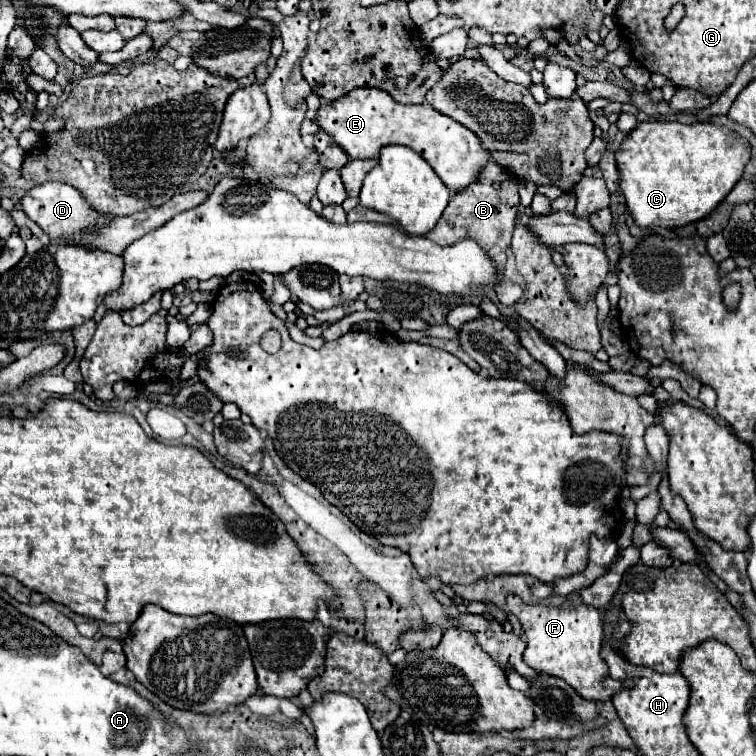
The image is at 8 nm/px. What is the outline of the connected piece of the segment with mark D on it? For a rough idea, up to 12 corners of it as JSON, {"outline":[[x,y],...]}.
{"outline":[[48,181],[20,199],[50,239],[102,225],[70,185]]}

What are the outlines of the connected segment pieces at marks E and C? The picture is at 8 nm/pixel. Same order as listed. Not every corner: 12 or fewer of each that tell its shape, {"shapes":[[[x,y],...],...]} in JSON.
{"shapes":[[[356,89],[314,121],[352,159],[414,149],[452,193],[492,159],[428,103]],[[646,121],[616,153],[640,229],[708,217],[750,143],[714,123]]]}

